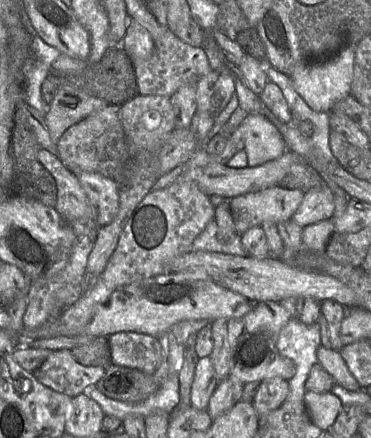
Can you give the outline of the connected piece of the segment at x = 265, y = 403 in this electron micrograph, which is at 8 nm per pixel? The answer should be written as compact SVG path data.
M280 377L265 379L260 382L252 400L258 419L270 411L277 409L285 401L289 393L288 380Z

